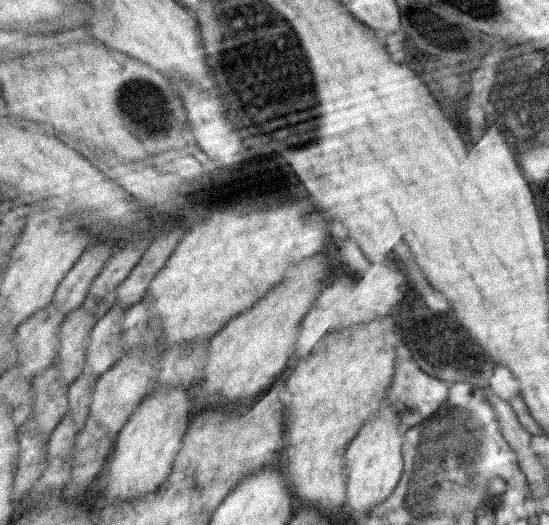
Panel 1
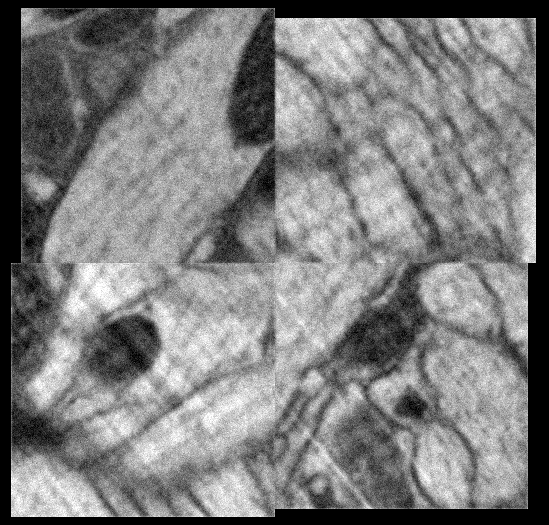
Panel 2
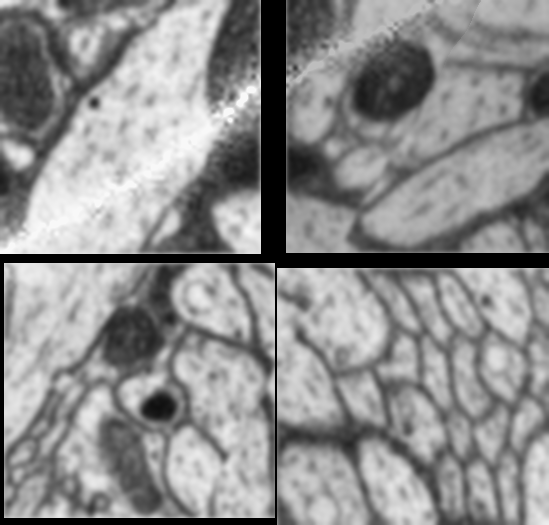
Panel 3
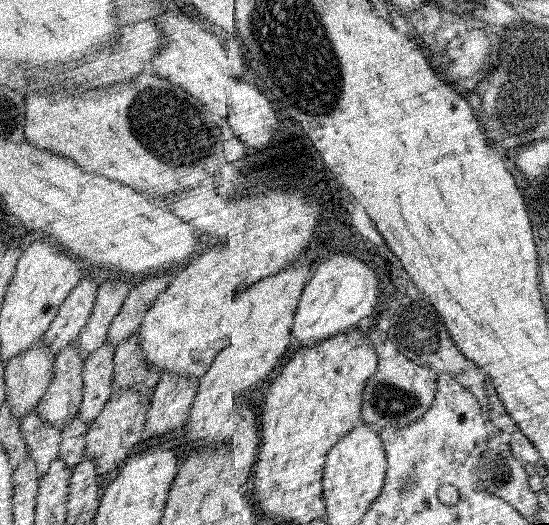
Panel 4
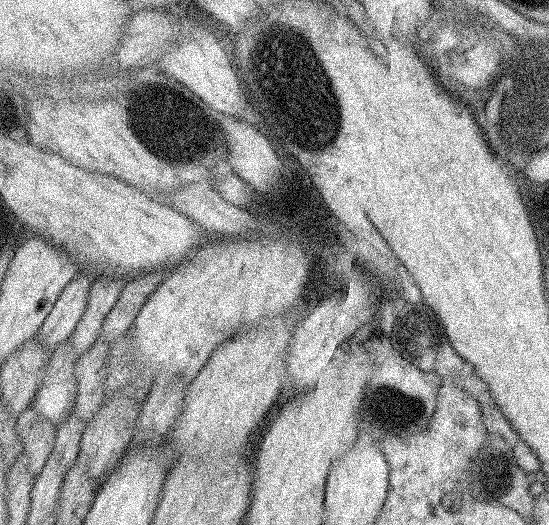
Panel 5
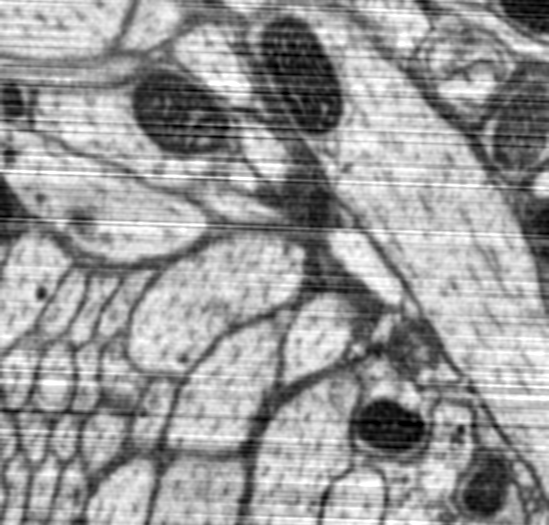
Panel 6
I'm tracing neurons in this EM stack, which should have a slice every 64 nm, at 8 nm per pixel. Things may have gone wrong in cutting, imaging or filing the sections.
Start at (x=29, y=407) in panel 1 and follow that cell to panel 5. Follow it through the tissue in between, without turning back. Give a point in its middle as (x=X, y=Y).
(x=1, y=426)

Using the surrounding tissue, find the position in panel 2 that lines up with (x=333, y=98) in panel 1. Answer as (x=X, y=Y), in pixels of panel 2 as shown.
(x=222, y=89)

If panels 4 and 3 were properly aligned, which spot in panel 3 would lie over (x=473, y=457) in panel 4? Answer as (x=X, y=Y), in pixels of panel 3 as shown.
(x=77, y=464)

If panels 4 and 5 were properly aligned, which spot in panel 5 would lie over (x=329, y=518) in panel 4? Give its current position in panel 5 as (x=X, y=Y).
(x=332, y=524)

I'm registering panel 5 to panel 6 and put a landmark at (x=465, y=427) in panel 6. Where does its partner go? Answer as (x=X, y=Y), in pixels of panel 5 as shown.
(x=467, y=412)

